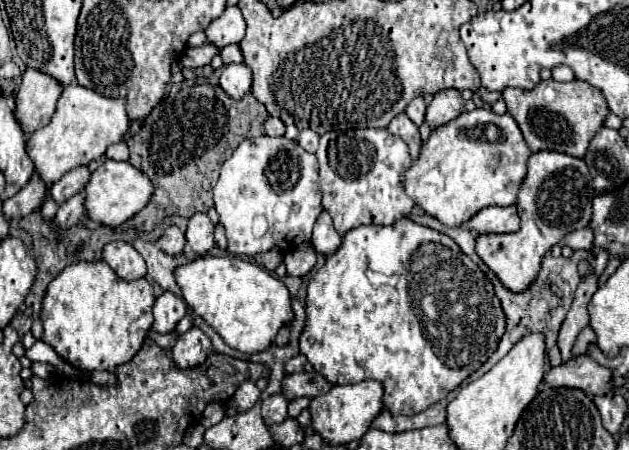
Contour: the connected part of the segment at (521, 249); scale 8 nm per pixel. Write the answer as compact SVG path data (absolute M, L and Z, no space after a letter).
M533 153L529 159L529 171L519 191L517 209L521 213L521 229L517 233L493 235L483 233L475 239L475 251L483 263L497 275L505 289L523 293L531 287L541 271L545 253L563 241L573 229L589 225L593 215L593 175L583 159L563 153Z

